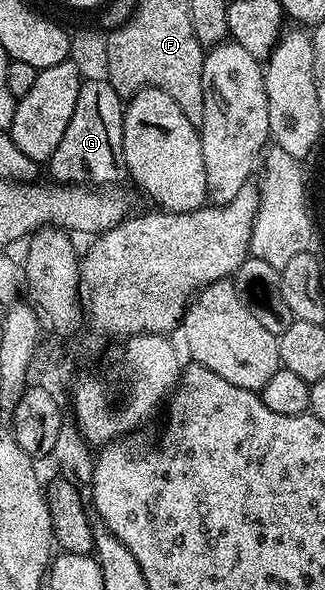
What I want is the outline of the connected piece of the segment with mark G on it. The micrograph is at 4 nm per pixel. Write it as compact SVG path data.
M105 77L83 81L80 96L76 96L72 120L68 120L68 128L64 128L64 136L49 160L49 177L58 184L114 184L110 182L125 179L128 171L122 151L123 109L123 95L118 94Z

